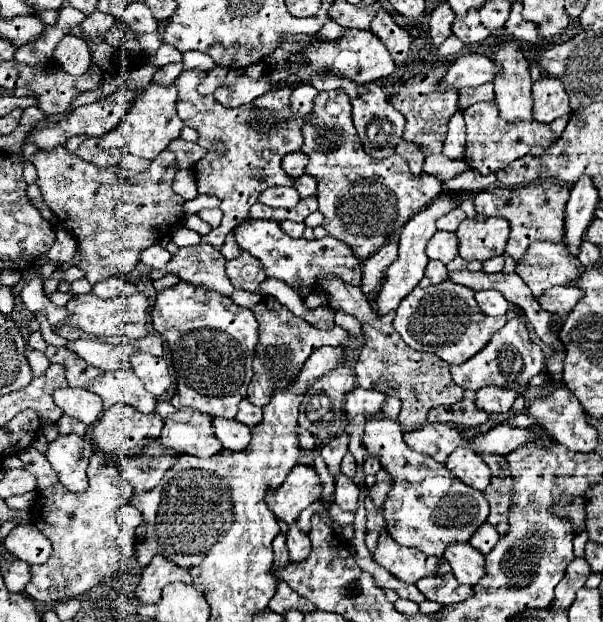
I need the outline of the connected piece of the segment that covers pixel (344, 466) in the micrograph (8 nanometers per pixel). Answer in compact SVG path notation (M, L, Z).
M351 452L345 454L345 458L343 458L343 462L341 462L341 472L343 472L347 478L353 478L353 476L355 476L355 472L357 472L357 462L355 462L355 458L353 458Z

